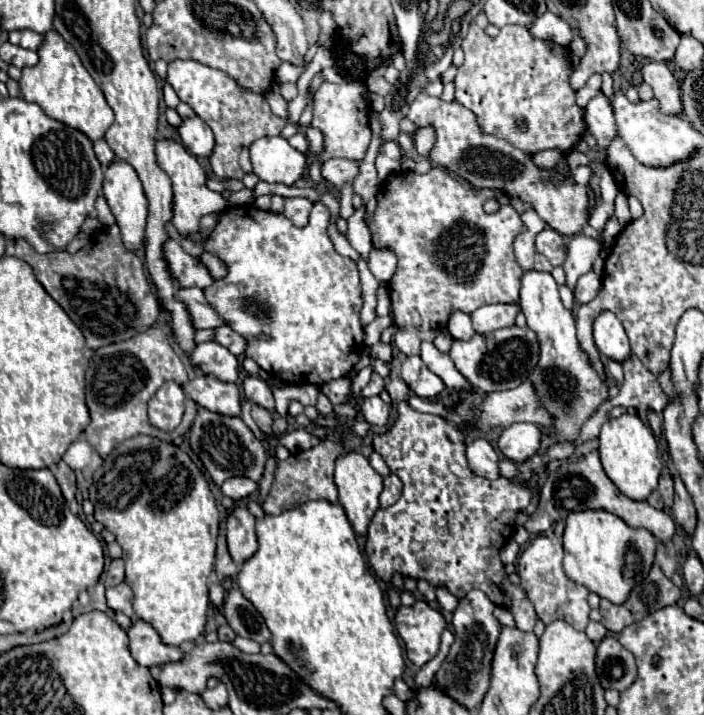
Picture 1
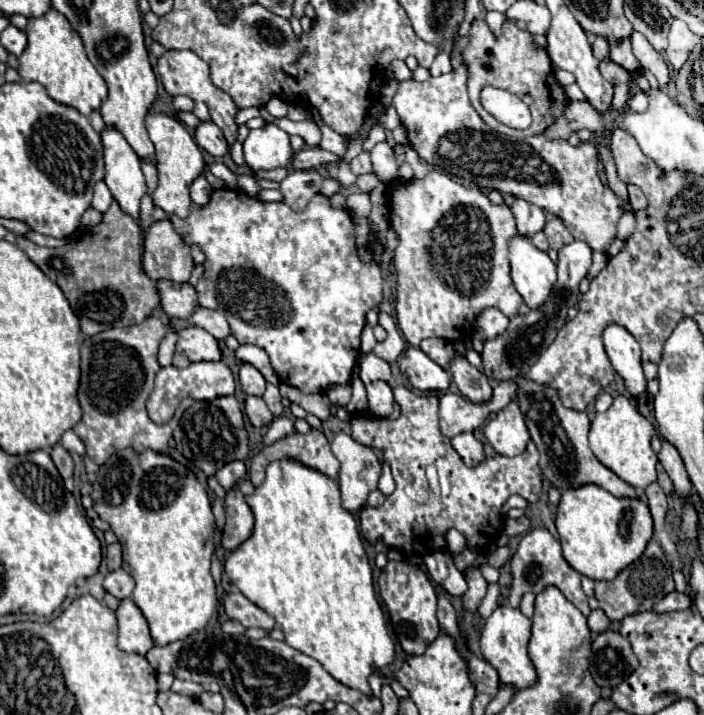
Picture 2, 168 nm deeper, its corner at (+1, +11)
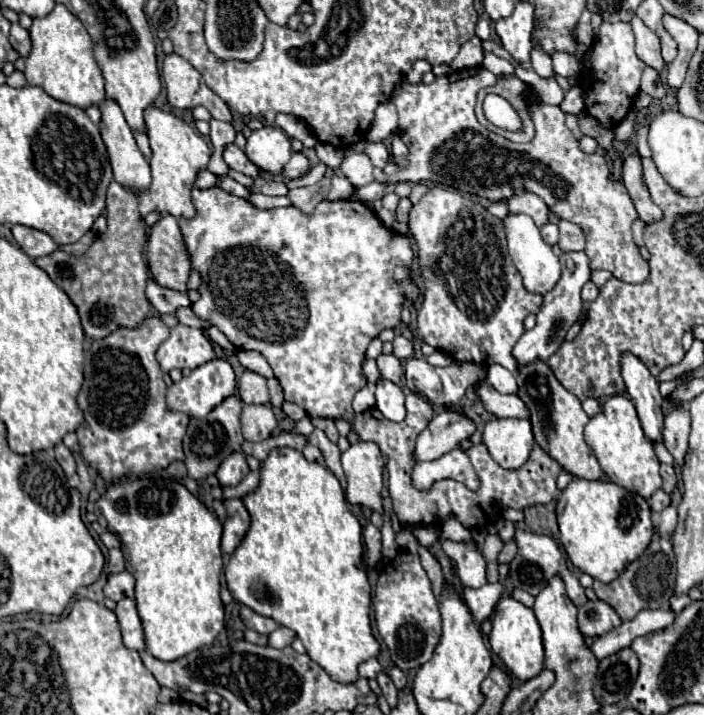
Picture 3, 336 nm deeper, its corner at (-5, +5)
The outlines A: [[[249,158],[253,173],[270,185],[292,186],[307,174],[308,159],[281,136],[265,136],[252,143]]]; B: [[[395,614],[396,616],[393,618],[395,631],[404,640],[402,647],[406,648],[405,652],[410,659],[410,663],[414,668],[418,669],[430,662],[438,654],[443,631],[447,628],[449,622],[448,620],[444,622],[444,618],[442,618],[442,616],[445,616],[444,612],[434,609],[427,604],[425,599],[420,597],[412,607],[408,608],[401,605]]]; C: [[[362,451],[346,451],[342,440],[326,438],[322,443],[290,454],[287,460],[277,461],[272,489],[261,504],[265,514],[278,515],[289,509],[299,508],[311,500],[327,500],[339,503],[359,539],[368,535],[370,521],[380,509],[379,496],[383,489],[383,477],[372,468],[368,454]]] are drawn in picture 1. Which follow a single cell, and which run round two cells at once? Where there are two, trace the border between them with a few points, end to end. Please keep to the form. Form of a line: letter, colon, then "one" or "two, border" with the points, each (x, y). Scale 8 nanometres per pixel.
A: one
B: one
C: two, border (349, 453), (342, 455), (334, 465), (332, 478), (337, 491), (337, 502)

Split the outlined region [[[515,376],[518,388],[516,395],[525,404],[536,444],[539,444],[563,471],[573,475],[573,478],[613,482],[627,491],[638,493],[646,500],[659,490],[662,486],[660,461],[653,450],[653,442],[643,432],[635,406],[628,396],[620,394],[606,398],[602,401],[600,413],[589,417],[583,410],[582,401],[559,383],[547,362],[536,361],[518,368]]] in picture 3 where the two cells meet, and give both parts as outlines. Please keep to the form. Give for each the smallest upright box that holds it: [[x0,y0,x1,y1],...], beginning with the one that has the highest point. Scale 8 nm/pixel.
[[515,361,610,482],[584,394,662,500]]

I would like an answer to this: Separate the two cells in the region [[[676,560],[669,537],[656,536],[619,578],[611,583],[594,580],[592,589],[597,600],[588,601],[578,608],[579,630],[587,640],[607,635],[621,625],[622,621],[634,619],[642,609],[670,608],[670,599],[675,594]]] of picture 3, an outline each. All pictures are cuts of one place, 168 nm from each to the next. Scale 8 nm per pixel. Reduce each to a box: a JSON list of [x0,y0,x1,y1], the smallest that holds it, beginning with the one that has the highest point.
[[592,536,676,621],[578,598,622,640]]

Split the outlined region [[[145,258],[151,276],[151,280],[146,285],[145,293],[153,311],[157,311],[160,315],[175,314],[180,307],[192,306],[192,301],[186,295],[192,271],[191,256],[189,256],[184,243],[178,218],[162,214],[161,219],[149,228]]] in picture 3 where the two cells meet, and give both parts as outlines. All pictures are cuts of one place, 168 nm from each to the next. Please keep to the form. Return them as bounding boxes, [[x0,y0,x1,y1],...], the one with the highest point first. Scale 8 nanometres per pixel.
[[145,214,192,293],[145,279,192,315]]

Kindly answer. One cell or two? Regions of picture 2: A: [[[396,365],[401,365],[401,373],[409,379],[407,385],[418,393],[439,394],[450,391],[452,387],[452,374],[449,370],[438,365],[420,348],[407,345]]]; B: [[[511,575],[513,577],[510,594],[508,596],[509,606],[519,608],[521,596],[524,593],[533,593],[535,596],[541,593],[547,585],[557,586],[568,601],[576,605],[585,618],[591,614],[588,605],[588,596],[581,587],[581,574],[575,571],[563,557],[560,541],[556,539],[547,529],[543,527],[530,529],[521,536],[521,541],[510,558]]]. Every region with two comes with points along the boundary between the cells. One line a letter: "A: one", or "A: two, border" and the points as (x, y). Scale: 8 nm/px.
A: one
B: one

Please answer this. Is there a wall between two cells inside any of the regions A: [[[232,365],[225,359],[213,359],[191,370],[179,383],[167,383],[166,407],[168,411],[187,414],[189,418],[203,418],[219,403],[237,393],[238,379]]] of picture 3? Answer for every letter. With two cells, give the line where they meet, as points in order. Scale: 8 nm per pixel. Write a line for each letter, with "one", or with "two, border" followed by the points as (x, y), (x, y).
A: one

